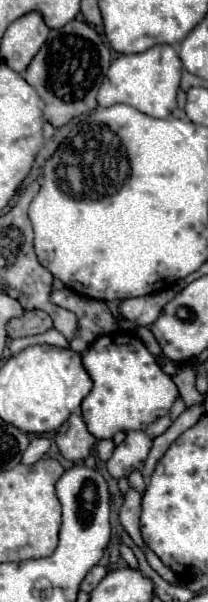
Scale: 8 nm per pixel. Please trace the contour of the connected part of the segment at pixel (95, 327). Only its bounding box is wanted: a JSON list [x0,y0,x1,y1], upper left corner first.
[50,288,132,352]

